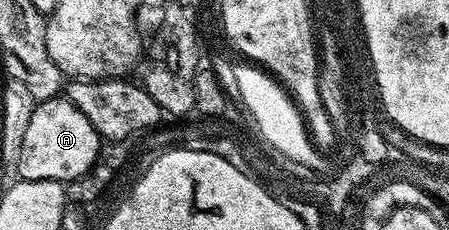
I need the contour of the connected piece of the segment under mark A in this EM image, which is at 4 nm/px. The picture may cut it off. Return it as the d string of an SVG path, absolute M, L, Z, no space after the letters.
M66 98L41 100L36 105L30 122L26 125L26 138L22 138L22 150L18 173L21 180L58 180L71 182L85 176L102 155L101 136L90 124L90 118L78 110Z

